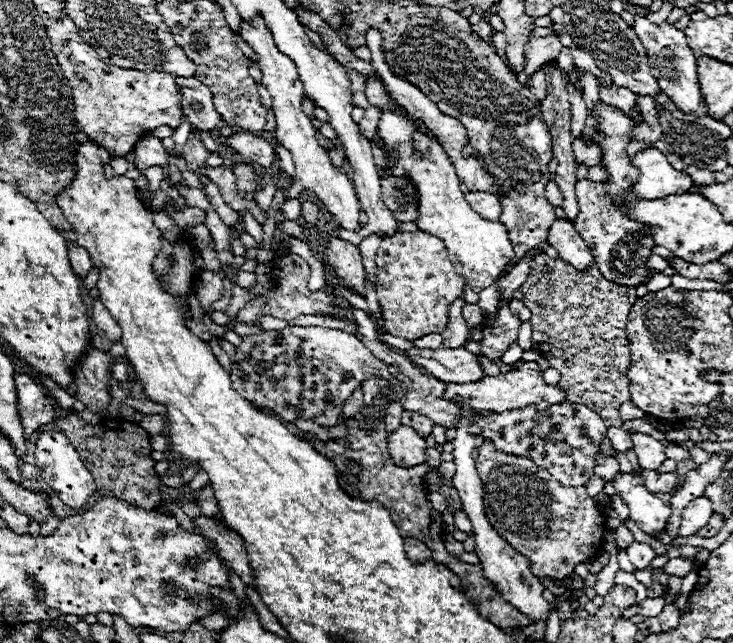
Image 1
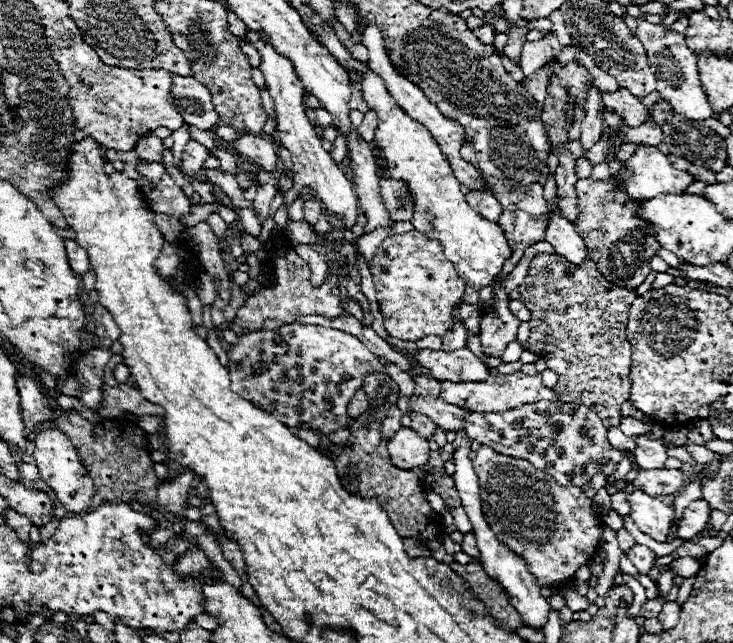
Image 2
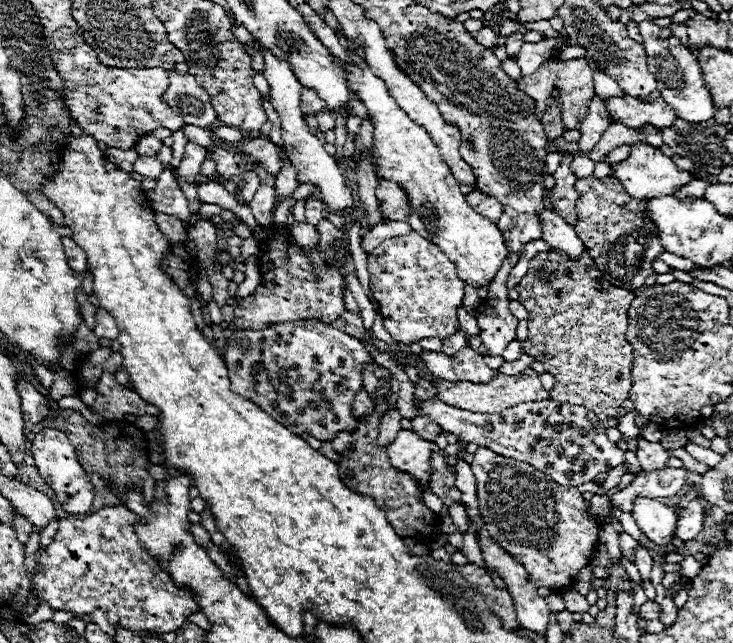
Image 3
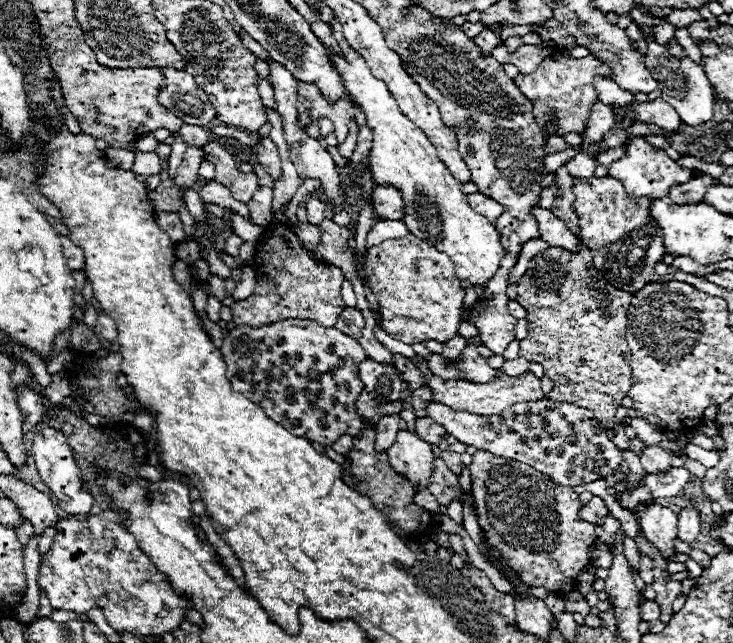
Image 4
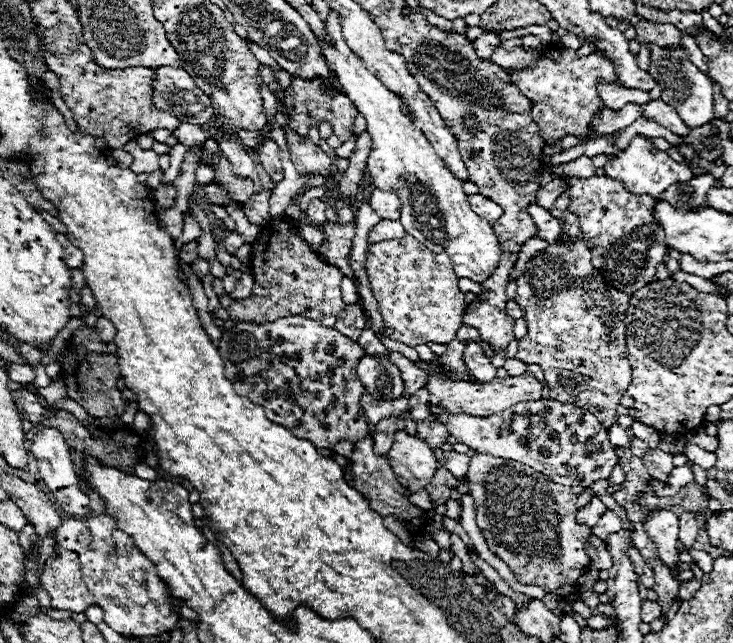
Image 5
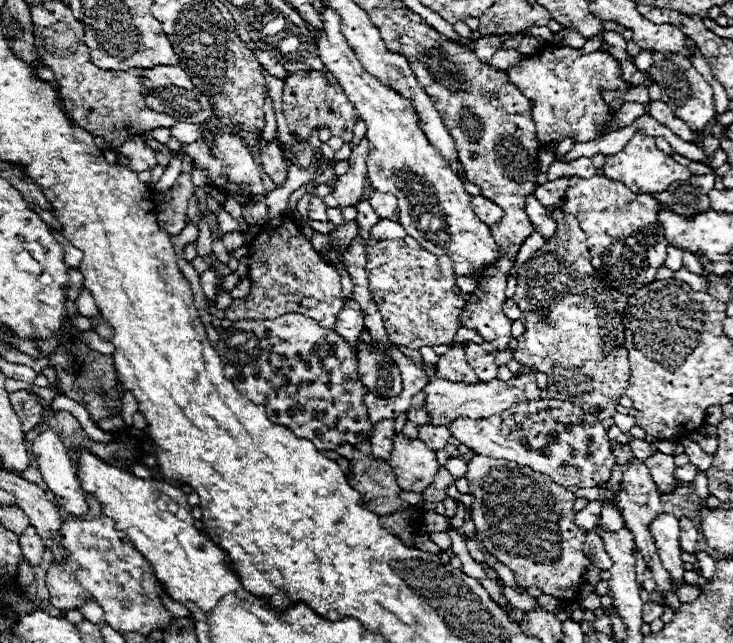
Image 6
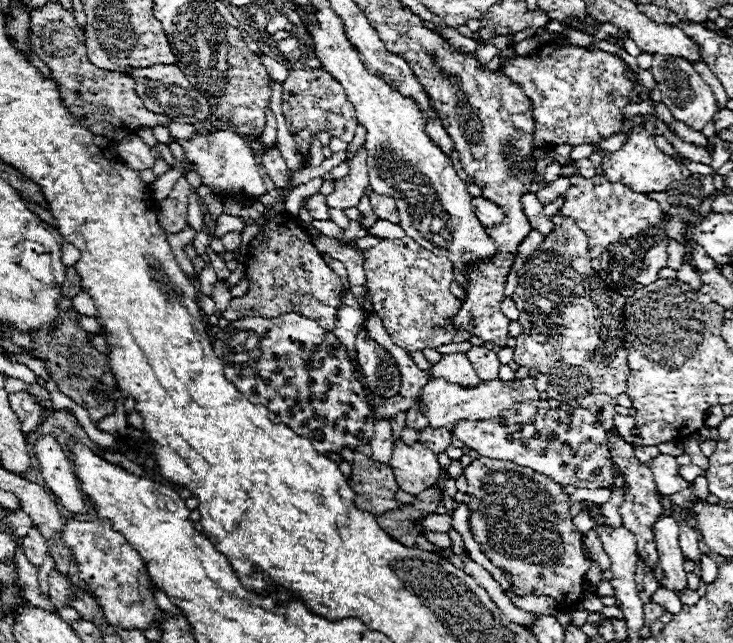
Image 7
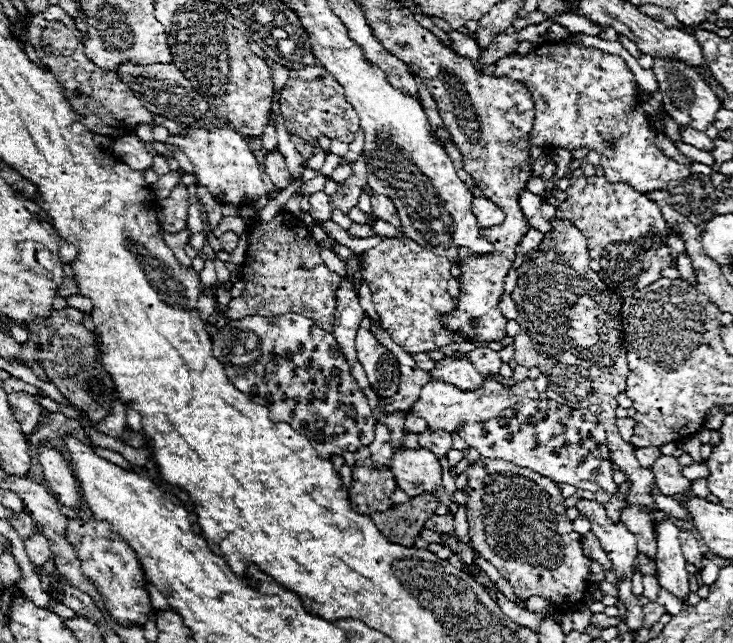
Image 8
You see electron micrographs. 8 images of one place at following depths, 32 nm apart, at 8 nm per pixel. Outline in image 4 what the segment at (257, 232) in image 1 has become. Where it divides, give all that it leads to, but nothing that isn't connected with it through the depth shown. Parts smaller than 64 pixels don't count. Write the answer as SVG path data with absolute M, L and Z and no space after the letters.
M214 180L201 188L199 195L205 203L216 204L222 208L240 212L242 216L246 216L250 220L246 204L235 200L225 186Z

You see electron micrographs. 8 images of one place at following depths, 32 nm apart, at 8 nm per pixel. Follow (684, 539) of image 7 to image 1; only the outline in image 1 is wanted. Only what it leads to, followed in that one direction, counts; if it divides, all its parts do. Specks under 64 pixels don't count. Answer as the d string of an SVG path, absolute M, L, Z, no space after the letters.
M706 496L696 498L682 512L682 524L678 528L678 534L680 536L694 536L700 528L704 528L708 524L712 512L714 512L712 502Z

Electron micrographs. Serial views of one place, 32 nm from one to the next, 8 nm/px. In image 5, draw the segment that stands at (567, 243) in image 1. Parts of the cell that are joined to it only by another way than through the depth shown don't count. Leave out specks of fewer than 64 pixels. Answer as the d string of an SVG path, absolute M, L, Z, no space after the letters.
M536 200L528 206L528 214L534 218L534 224L538 226L538 234L540 234L546 242L554 242L554 240L562 234L560 222L558 222L546 208L538 206Z

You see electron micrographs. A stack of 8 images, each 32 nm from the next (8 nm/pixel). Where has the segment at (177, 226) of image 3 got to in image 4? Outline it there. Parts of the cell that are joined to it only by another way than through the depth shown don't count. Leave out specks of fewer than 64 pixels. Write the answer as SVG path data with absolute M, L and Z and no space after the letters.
M158 212L156 214L156 222L160 226L160 230L164 230L172 242L180 240L184 236L184 228L182 228L182 220L176 212Z

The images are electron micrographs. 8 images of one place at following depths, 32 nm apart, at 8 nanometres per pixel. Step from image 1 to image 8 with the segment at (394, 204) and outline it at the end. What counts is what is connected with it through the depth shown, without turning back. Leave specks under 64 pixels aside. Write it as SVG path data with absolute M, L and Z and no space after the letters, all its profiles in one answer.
M372 194L370 200L372 200L372 214L376 218L386 220L388 224L400 228L398 212L396 212L396 208L394 208L394 204L392 204L392 200L388 196L384 196L384 194Z

